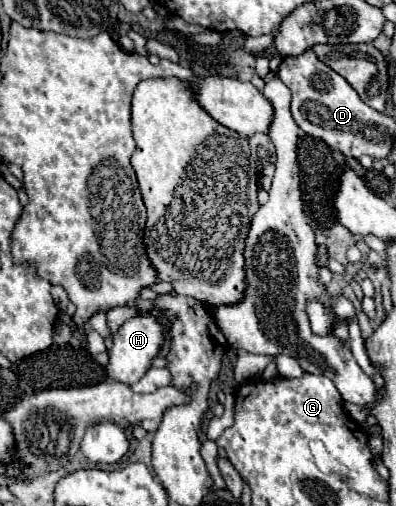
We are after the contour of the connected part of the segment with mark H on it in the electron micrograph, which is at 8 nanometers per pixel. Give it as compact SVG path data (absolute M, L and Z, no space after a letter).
M151 312L135 314L127 322L123 322L113 336L113 350L109 352L109 364L107 364L109 378L129 386L135 384L151 368L151 362L157 358L163 346L163 334L165 334L165 326Z

